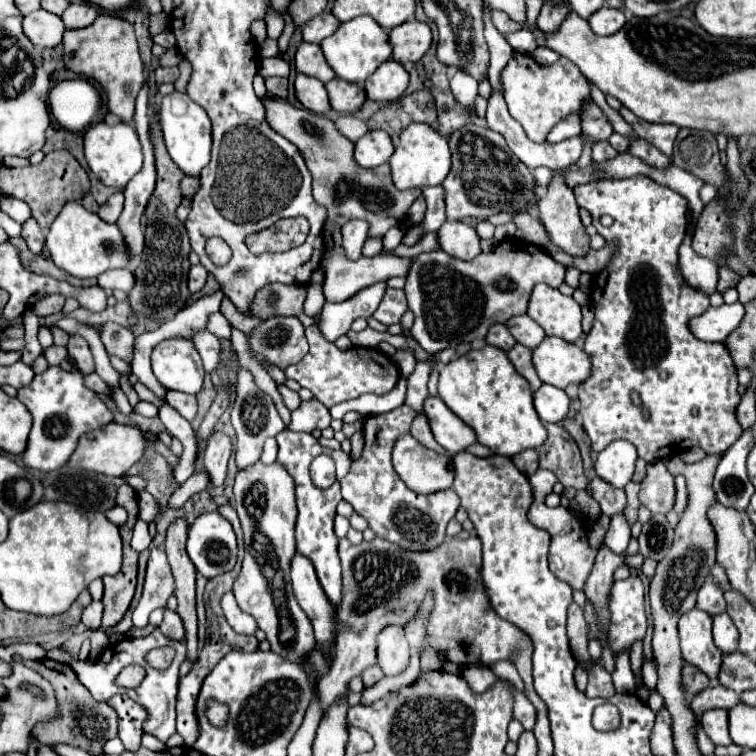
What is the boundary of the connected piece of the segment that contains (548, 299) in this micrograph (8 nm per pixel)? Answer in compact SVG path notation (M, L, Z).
M535 285L527 315L537 321L547 335L561 337L567 343L575 343L583 335L581 307L573 297L565 297L559 289L549 285Z

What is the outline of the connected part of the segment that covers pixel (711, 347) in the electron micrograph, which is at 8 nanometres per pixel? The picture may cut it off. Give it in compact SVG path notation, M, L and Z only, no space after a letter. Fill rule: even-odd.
M635 175L635 177L627 177L627 179L601 179L601 181L593 181L593 183L585 183L585 185L577 185L575 187L575 197L577 197L577 203L579 207L585 207L591 217L593 217L593 225L597 227L597 231L605 237L607 243L611 243L611 239L617 239L619 241L619 247L615 251L615 257L611 259L611 263L603 269L603 273L597 273L593 277L593 283L591 283L591 301L595 303L595 321L593 321L593 327L585 339L585 351L591 359L591 375L579 385L579 401L581 401L581 415L583 415L583 425L585 425L585 431L591 439L591 449L595 453L603 451L611 441L615 439L625 439L625 441L631 441L637 451L639 451L639 457L645 459L647 463L653 463L657 459L665 459L665 457L673 457L673 455L681 455L683 451L691 449L691 447L701 447L705 453L723 453L727 451L727 447L731 447L731 443L735 443L735 439L739 439L741 435L741 427L735 419L735 407L739 405L741 397L737 393L737 367L731 359L731 353L729 353L729 347L725 343L707 343L707 341L701 341L701 339L695 339L695 335L691 335L691 329L689 329L689 319L693 317L699 317L703 315L703 311L709 309L709 297L701 291L695 291L691 289L685 279L681 277L679 273L679 267L677 267L677 249L683 241L683 235L687 231L687 213L689 213L689 207L687 207L687 199L681 197L679 193L667 189L665 185L659 185L657 181L645 177L645 175ZM603 215L611 215L615 219L615 223L611 227L603 227L601 225L601 217ZM653 257L657 257L657 267L655 267L655 323L653 323ZM631 391L639 391L641 395L641 401L643 405L651 411L651 419L649 421L643 421L641 417L641 409L633 405L631 401ZM697 407L699 413L697 417L693 417L691 409Z

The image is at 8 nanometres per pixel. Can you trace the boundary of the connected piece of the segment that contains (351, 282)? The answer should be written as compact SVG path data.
M333 223L333 226L334 254L327 253L323 258L323 265L327 267L325 281L323 281L323 291L325 291L327 301L339 303L339 301L345 301L345 299L353 297L361 289L375 285L375 283L387 281L391 277L407 277L407 273L411 269L411 263L413 263L413 259L407 259L407 257L397 257L397 255L387 255L387 253L379 253L375 257L359 257L357 261L349 261L347 257L343 257L341 226L336 223Z

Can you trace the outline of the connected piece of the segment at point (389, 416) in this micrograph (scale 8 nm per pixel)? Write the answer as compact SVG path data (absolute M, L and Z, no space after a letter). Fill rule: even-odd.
M401 405L389 413L365 419L365 449L363 455L357 461L353 461L351 471L341 479L341 495L347 503L353 505L353 509L361 517L367 519L369 527L375 531L377 537L387 539L389 543L395 543L403 549L429 551L443 543L445 527L459 509L459 497L453 489L439 491L433 495L417 495L409 491L395 473L391 465L393 445L401 435L409 433L415 415L419 413L411 411L407 405ZM397 511L399 517L395 517Z

